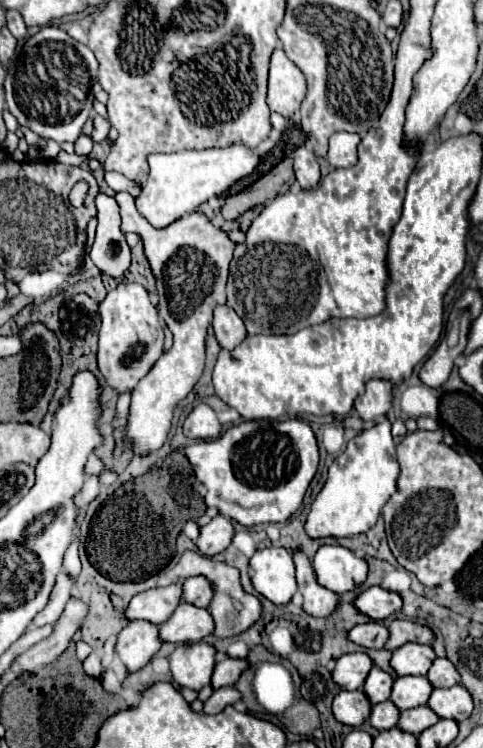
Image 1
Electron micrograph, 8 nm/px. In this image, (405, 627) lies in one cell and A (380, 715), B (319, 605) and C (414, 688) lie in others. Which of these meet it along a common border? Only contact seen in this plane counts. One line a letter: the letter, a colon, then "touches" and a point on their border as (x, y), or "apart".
A: apart
B: apart
C: apart

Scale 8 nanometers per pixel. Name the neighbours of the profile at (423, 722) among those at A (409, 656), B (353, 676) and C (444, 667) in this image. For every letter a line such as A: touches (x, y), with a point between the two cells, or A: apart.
A: apart
B: apart
C: apart

